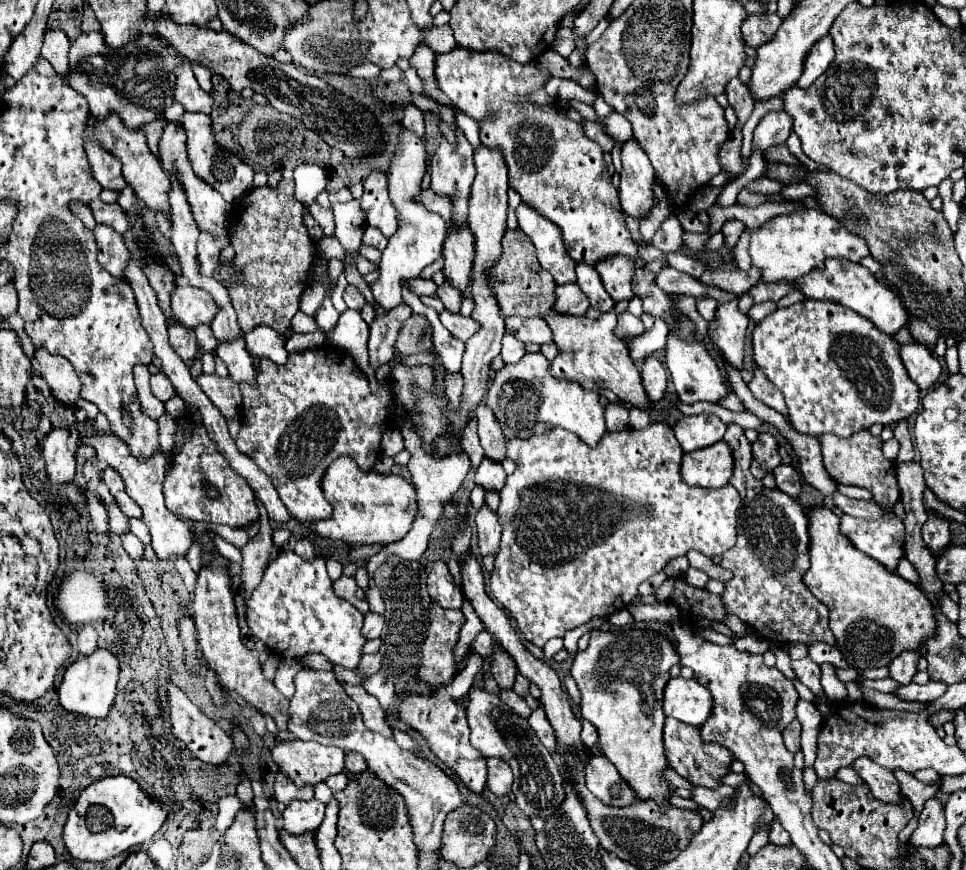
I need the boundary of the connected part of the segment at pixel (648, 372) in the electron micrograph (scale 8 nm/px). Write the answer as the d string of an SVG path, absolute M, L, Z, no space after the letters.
M646 357L642 363L642 383L650 399L656 403L666 393L666 371L656 357Z

